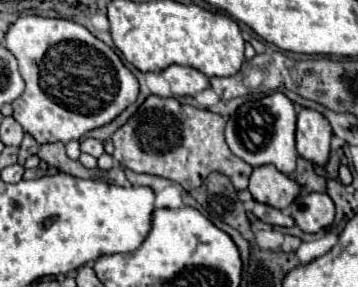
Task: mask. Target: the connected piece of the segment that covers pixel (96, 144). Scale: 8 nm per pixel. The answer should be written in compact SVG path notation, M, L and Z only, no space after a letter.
M86 138L86 140L80 144L80 150L82 150L82 152L88 152L88 154L92 154L94 158L100 158L100 154L104 152L104 146L102 146L102 142L100 142L100 140Z

